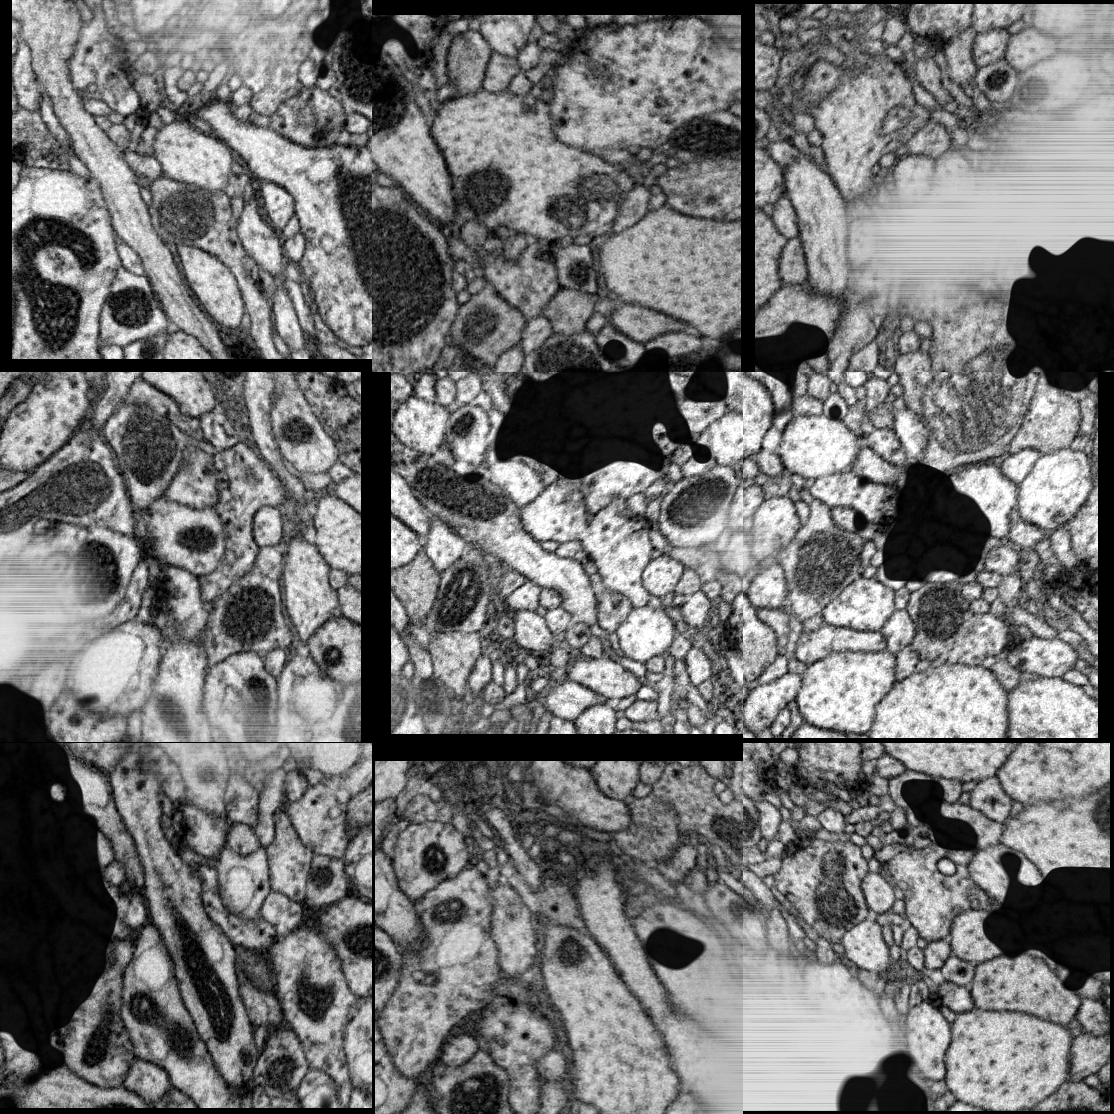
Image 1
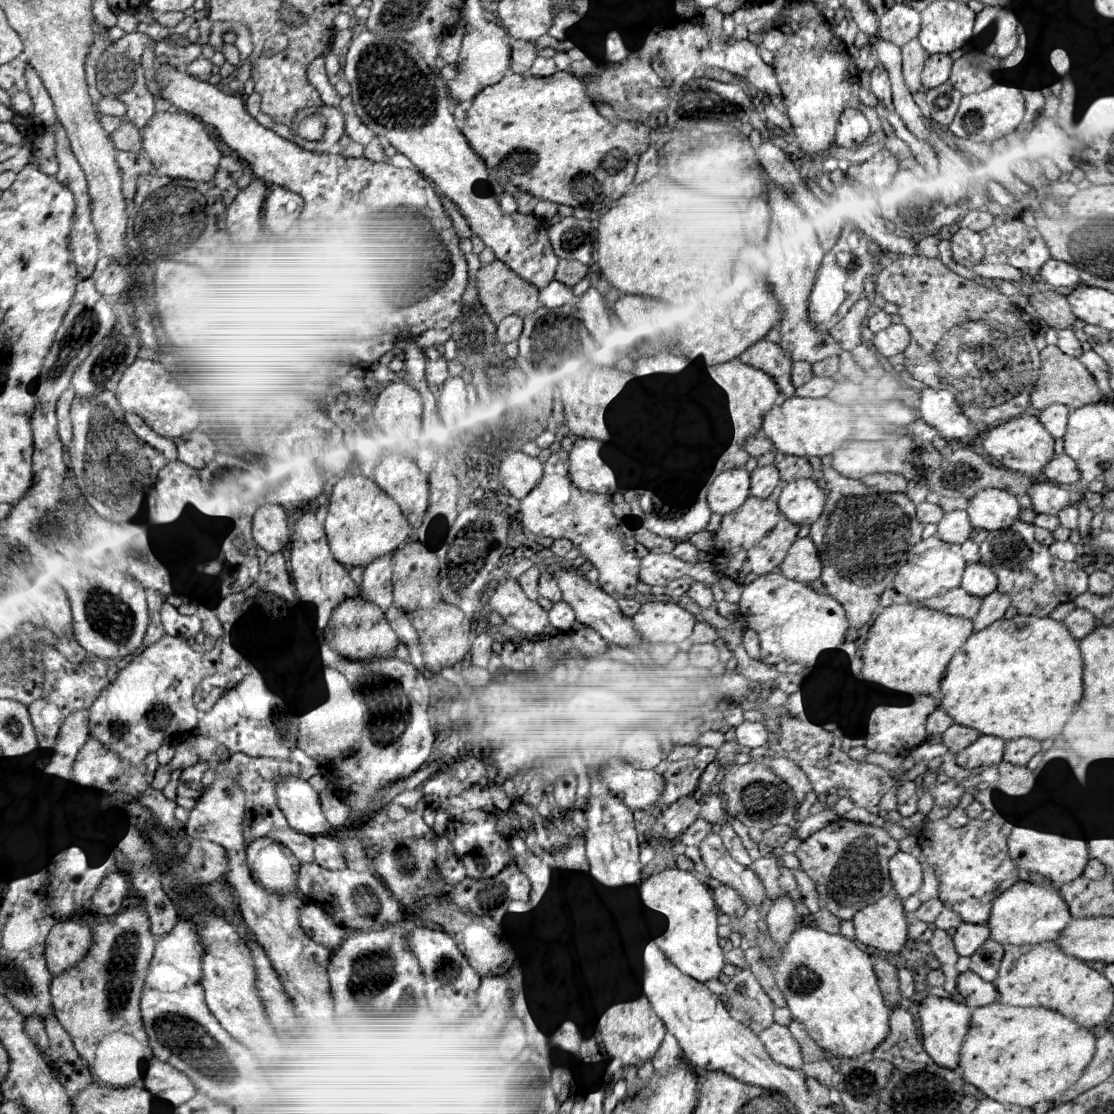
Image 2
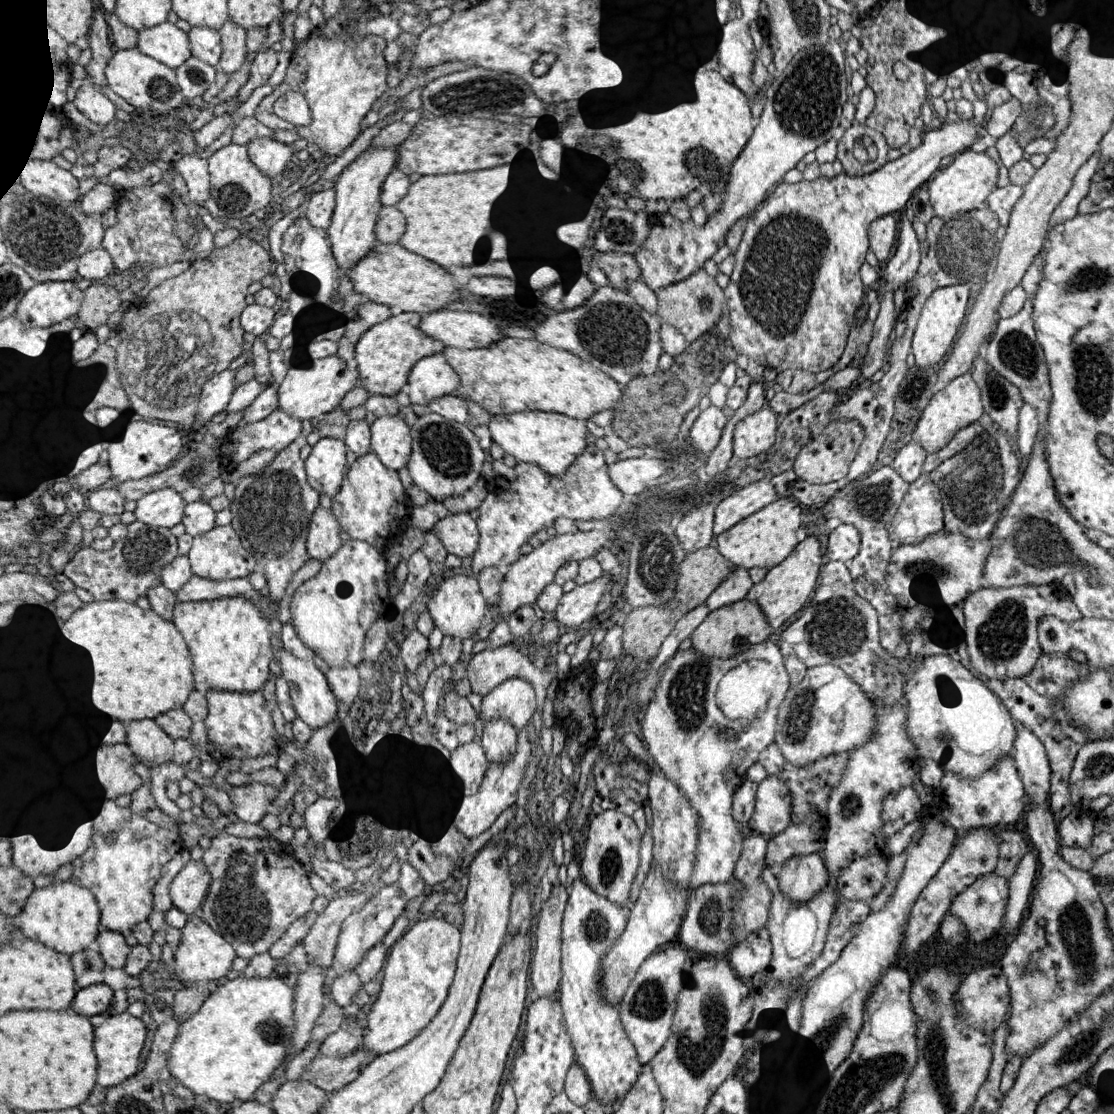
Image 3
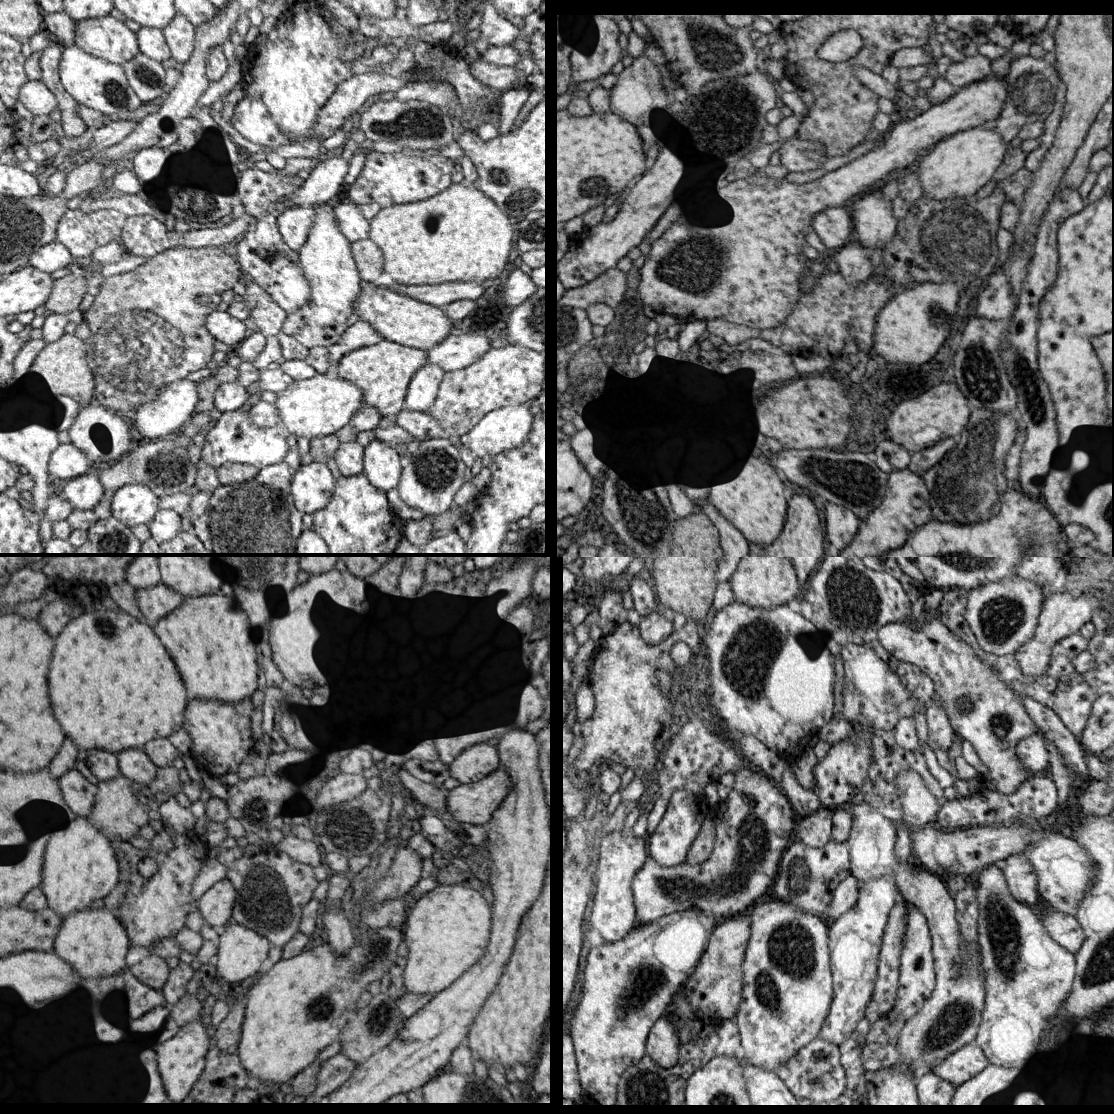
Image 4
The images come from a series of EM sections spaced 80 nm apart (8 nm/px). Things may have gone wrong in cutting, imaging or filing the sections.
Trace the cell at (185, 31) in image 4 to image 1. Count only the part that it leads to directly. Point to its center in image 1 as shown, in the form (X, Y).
(963, 70)

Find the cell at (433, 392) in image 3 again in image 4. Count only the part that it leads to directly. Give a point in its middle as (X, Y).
(421, 390)

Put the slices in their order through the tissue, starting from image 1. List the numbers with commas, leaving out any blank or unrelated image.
1, 3, 2, 4

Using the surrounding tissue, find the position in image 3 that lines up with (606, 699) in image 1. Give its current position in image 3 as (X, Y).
(489, 695)

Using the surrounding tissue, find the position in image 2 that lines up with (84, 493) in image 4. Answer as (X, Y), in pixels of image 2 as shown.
(1040, 493)

